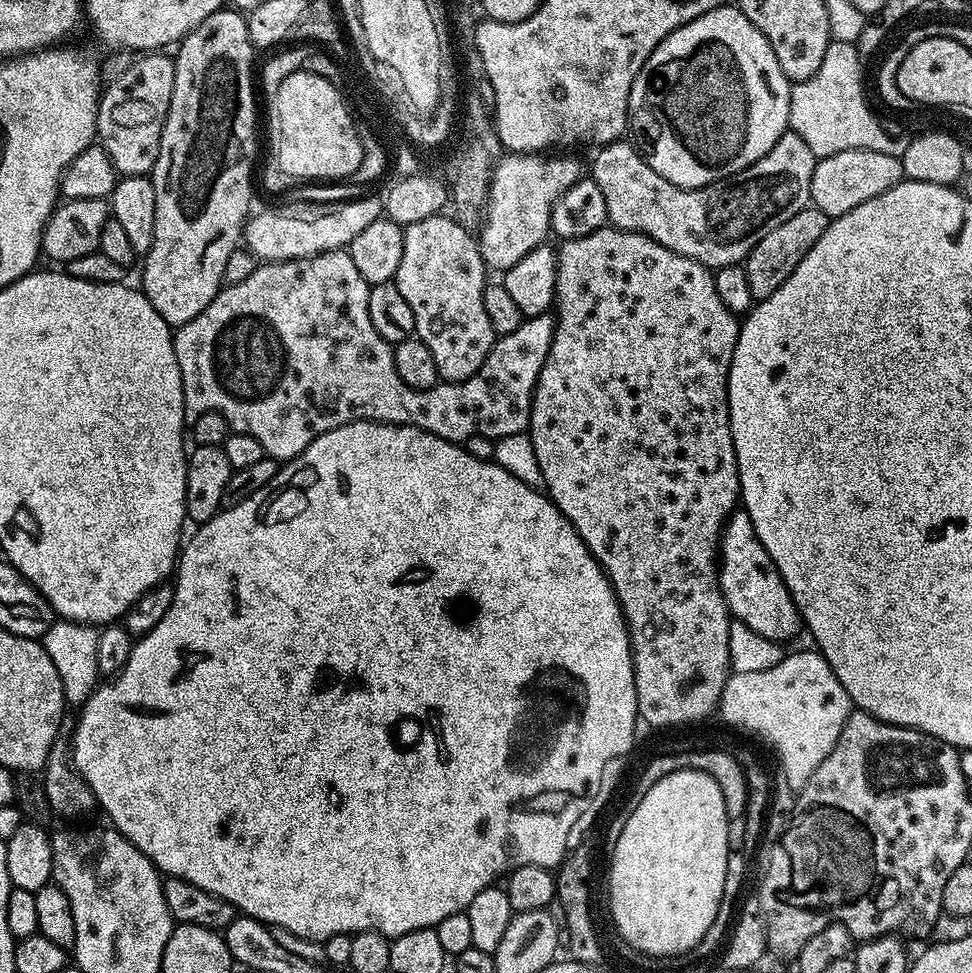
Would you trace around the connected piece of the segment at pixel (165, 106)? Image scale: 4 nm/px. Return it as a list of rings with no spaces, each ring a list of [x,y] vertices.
[[[167,51],[140,54],[129,68],[124,68],[103,89],[96,115],[96,140],[110,154],[120,176],[148,176],[158,158],[158,146],[166,114],[170,110],[170,94],[174,94],[175,59]]]

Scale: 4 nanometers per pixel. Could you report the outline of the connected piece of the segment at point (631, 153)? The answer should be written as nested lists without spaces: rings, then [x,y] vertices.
[[[624,143],[603,145],[592,160],[590,179],[598,182],[598,190],[602,190],[602,198],[606,198],[608,224],[627,232],[642,232],[666,246],[666,250],[674,250],[674,254],[682,254],[713,270],[740,264],[770,230],[782,226],[782,222],[794,218],[798,210],[812,204],[810,178],[802,180],[786,172],[776,172],[758,174],[736,188],[726,186],[712,190],[708,184],[692,188],[690,208],[690,196],[680,194],[682,190],[678,190],[674,182],[666,182],[662,174],[654,174],[639,151],[631,143]]]

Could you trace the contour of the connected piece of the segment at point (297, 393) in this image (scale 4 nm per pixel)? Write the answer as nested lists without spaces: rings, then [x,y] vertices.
[[[346,250],[320,252],[317,256],[301,256],[298,260],[264,262],[257,266],[254,274],[250,274],[250,278],[242,278],[242,282],[221,287],[220,293],[212,299],[210,306],[206,306],[206,310],[202,310],[202,314],[198,314],[196,320],[179,325],[174,332],[178,370],[182,374],[185,421],[190,422],[203,412],[214,411],[222,414],[222,418],[226,418],[232,432],[250,434],[254,438],[258,438],[258,442],[262,442],[265,457],[277,462],[287,462],[294,459],[298,454],[302,454],[302,450],[306,450],[306,446],[310,446],[310,442],[314,442],[322,434],[340,428],[343,424],[352,424],[356,420],[370,420],[373,424],[399,424],[420,428],[423,432],[429,432],[438,438],[453,442],[463,442],[472,436],[499,438],[519,432],[527,433],[530,410],[532,409],[532,395],[536,389],[538,374],[546,362],[546,354],[550,350],[550,342],[556,329],[555,319],[551,315],[545,314],[521,319],[518,330],[514,330],[514,334],[506,334],[497,339],[496,343],[492,345],[486,362],[482,362],[480,369],[470,378],[455,382],[441,382],[426,390],[414,390],[410,386],[406,386],[406,382],[402,382],[402,378],[398,378],[398,370],[394,366],[394,354],[392,353],[393,345],[387,344],[382,338],[382,334],[378,334],[378,330],[374,330],[374,322],[370,322],[369,287],[366,278],[362,278],[362,274],[358,274],[358,266],[354,266],[354,258],[350,258],[350,254]]]

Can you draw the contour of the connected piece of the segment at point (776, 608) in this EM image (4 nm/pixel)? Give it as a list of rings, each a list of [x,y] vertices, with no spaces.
[[[733,512],[724,525],[718,553],[718,579],[729,613],[745,623],[755,634],[787,642],[796,631],[801,631],[802,621],[796,603],[788,593],[788,587],[780,577],[770,554],[766,554],[766,546],[762,546],[748,512]]]

